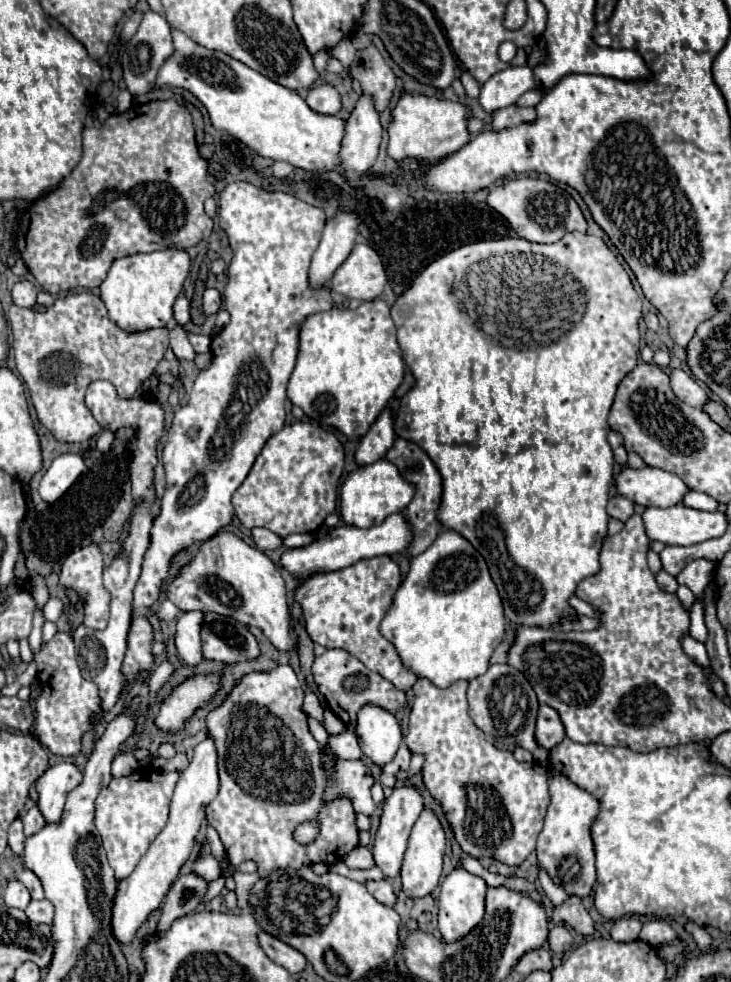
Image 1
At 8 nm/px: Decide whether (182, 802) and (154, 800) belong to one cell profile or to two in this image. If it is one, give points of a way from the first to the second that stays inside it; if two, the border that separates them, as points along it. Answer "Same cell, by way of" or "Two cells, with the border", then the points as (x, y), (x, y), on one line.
Two cells, with the border (129, 876), (135, 870), (142, 856), (148, 851), (150, 844), (154, 842), (168, 823), (169, 807), (176, 784), (180, 779), (180, 773)

